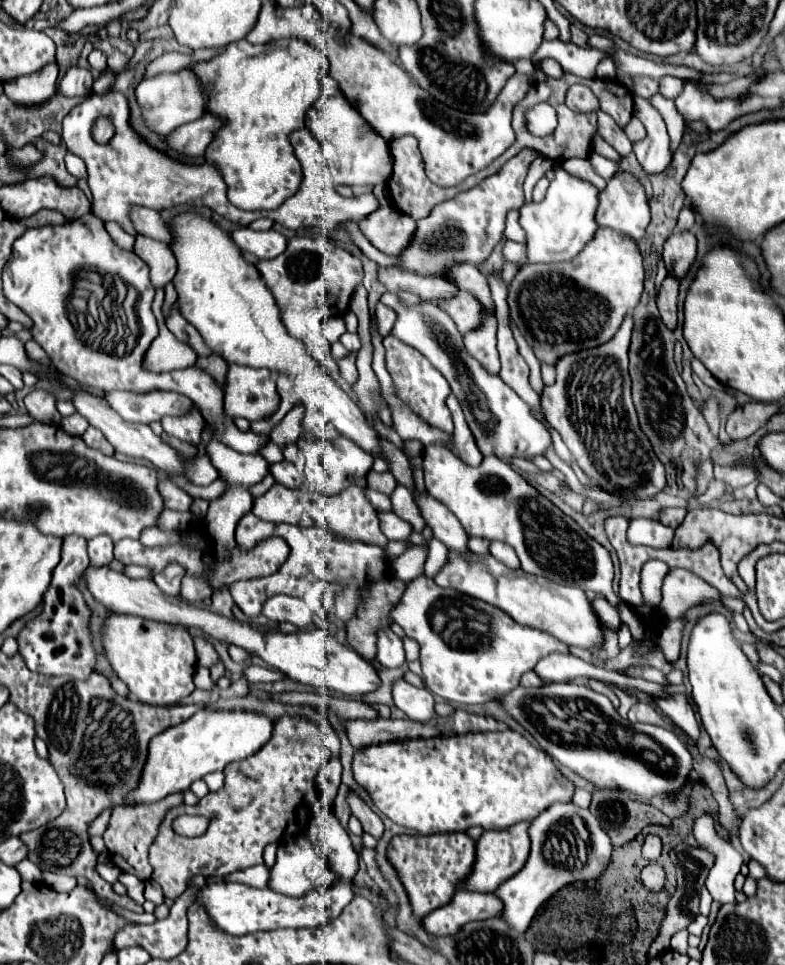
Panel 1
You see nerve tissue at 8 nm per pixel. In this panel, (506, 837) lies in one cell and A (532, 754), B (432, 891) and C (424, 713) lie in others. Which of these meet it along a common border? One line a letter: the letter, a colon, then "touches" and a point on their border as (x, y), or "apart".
A: touches (509, 826)
B: touches (472, 865)
C: apart

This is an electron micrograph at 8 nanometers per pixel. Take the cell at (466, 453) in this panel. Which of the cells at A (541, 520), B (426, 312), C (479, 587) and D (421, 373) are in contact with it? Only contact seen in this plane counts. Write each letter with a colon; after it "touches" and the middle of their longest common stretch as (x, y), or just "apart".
A: touches (460, 457)
B: touches (468, 424)
C: apart
D: touches (450, 412)

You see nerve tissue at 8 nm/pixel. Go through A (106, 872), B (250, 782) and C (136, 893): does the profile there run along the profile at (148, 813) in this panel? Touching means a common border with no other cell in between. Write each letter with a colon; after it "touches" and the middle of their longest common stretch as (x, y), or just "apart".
A: touches (116, 865)
B: touches (157, 836)
C: touches (134, 876)

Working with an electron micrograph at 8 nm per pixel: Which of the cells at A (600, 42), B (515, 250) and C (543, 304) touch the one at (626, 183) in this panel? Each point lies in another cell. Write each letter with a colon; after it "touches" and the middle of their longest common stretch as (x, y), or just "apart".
A: apart
B: apart
C: touches (619, 231)

